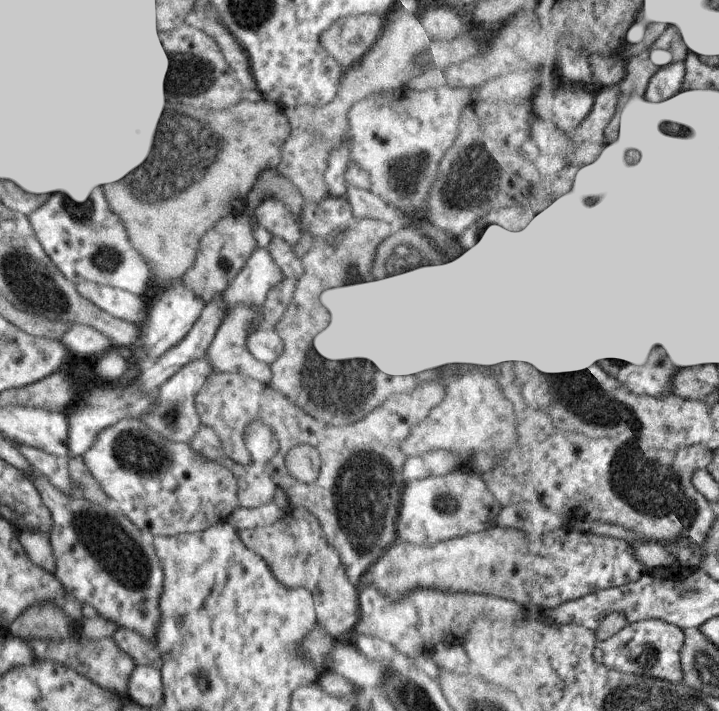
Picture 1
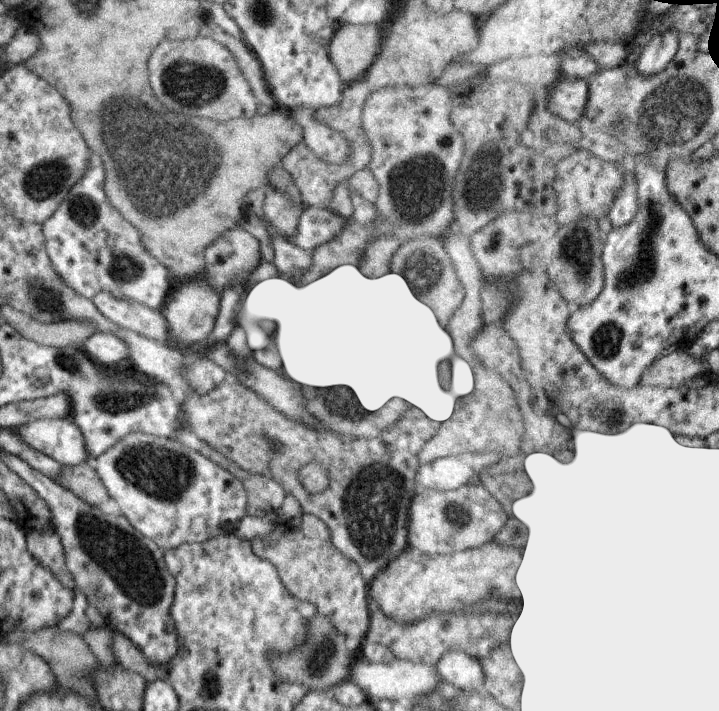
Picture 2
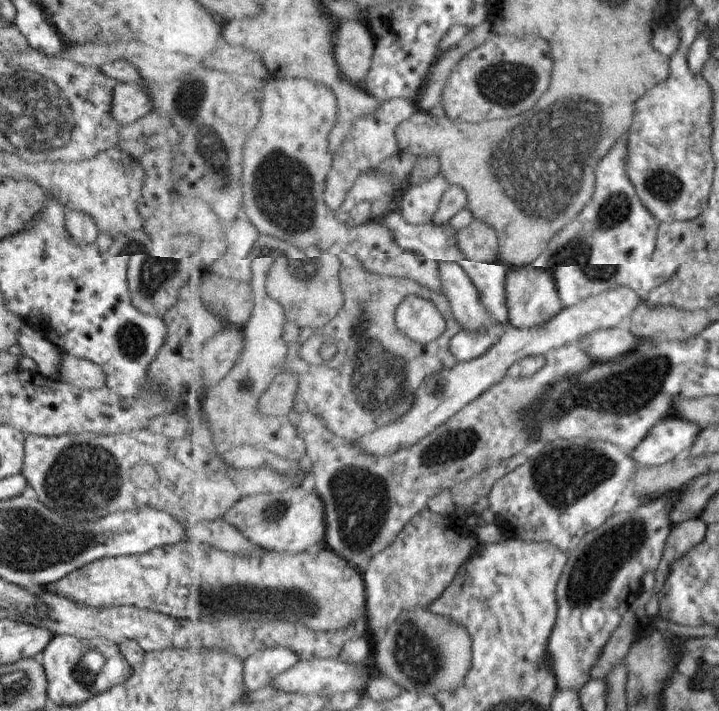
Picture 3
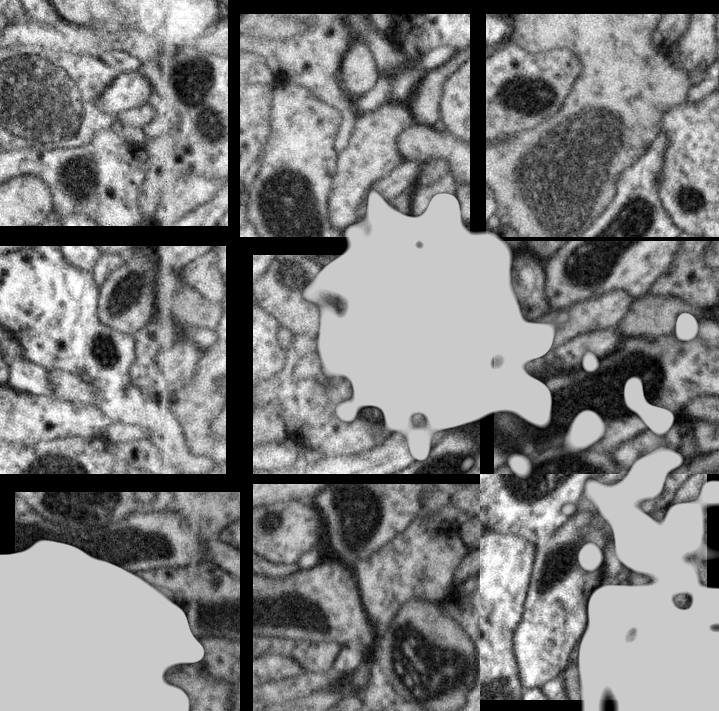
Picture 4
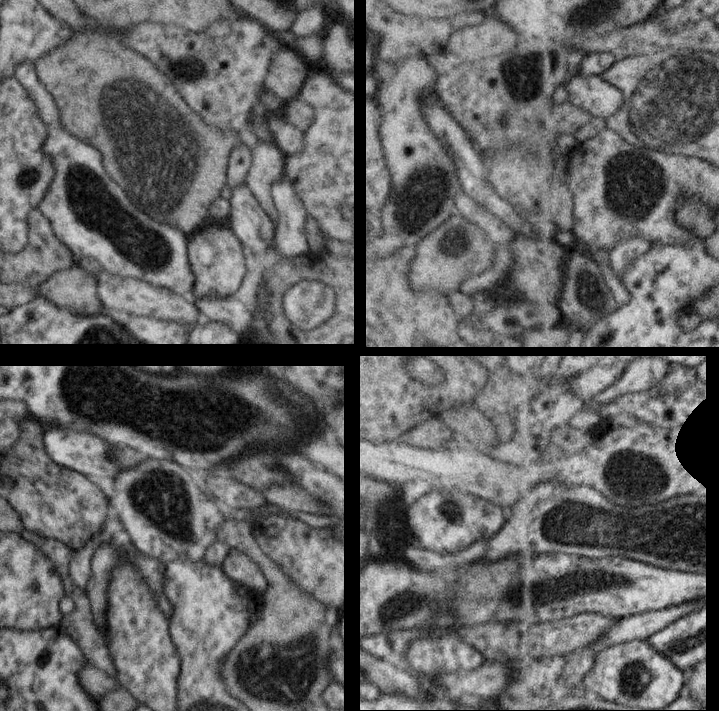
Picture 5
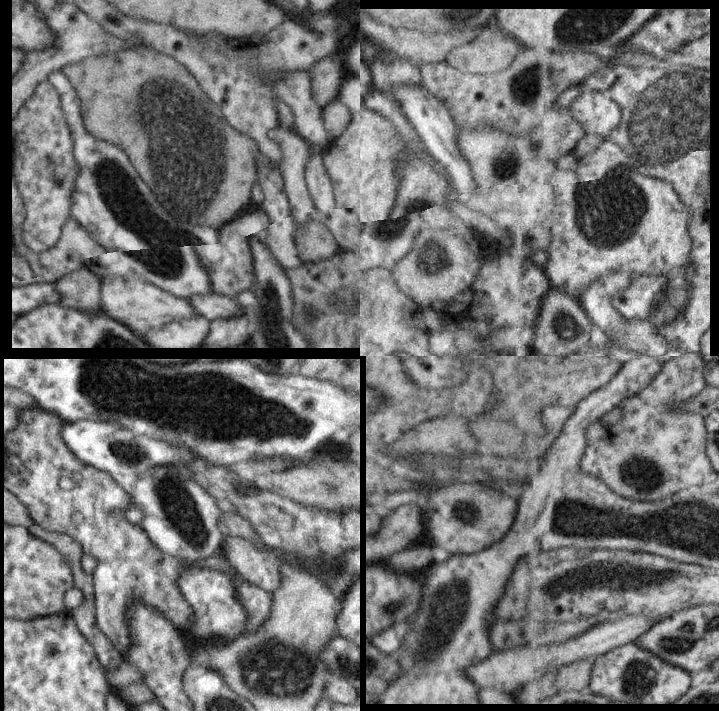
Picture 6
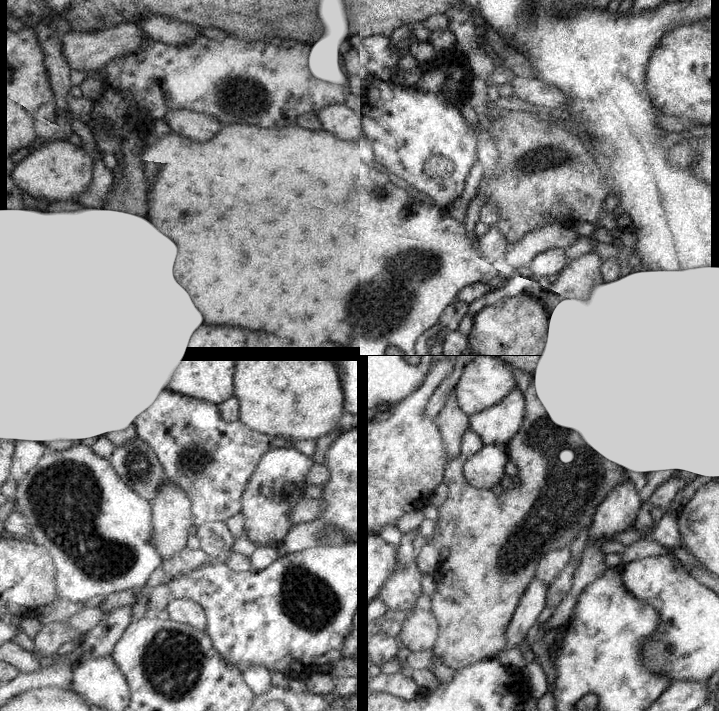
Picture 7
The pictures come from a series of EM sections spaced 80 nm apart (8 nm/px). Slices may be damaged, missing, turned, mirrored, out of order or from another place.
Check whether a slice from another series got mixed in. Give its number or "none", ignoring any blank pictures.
7

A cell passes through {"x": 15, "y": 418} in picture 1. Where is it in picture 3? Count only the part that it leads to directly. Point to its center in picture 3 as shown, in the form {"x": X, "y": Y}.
{"x": 669, "y": 438}

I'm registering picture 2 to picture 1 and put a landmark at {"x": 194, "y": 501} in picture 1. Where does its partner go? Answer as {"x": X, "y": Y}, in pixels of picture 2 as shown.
{"x": 201, "y": 512}

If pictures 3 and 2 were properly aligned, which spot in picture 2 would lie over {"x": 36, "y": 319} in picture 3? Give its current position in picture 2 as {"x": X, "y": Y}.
{"x": 697, "y": 320}

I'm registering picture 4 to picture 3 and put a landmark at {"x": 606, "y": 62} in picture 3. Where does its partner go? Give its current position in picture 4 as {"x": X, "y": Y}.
{"x": 627, "y": 74}

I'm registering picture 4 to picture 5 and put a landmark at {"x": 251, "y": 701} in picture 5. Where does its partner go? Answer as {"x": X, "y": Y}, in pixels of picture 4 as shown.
{"x": 464, "y": 701}

